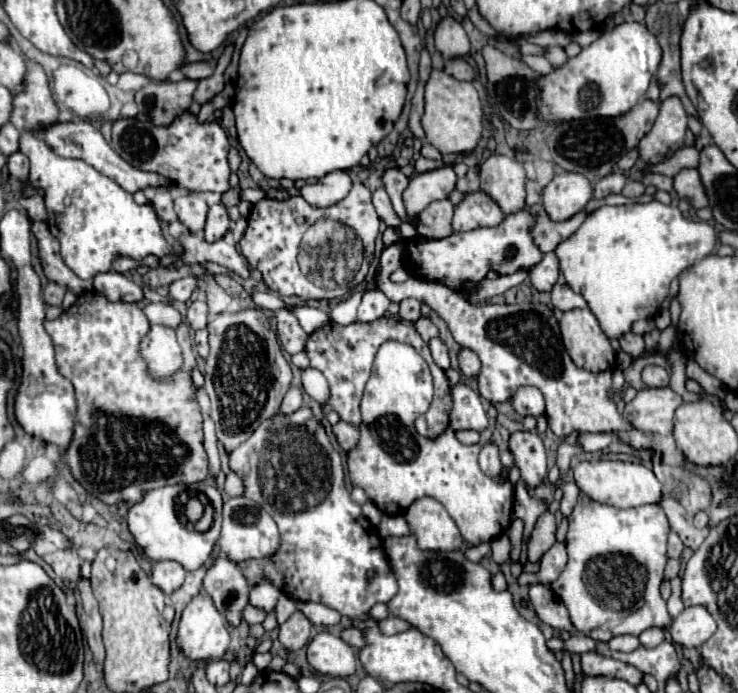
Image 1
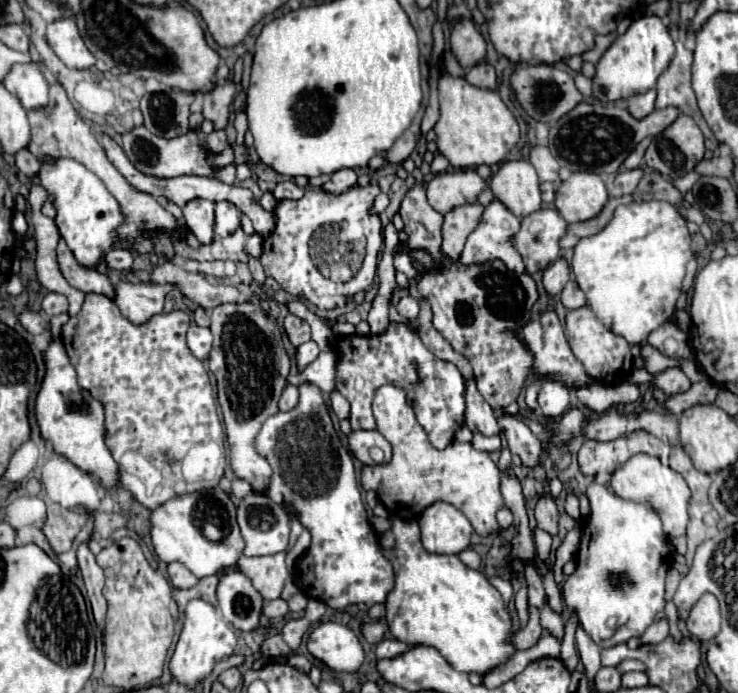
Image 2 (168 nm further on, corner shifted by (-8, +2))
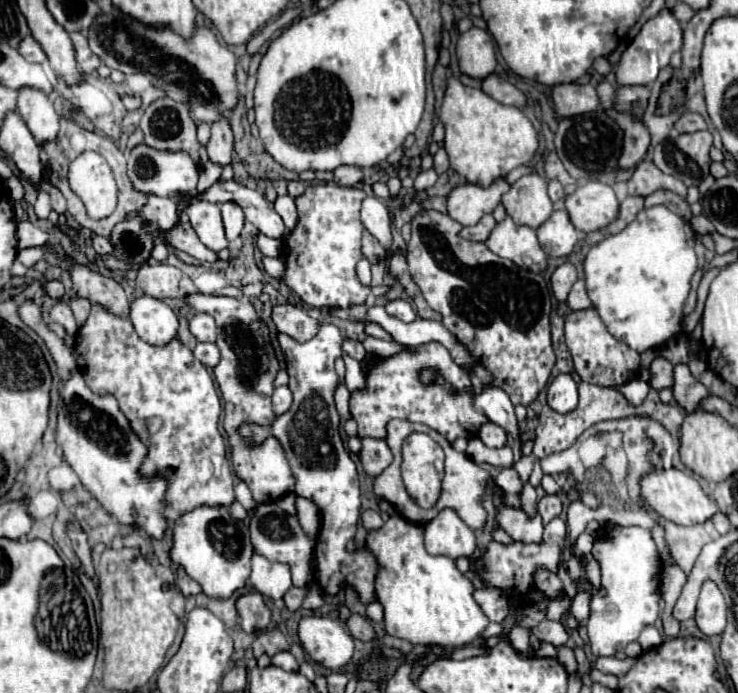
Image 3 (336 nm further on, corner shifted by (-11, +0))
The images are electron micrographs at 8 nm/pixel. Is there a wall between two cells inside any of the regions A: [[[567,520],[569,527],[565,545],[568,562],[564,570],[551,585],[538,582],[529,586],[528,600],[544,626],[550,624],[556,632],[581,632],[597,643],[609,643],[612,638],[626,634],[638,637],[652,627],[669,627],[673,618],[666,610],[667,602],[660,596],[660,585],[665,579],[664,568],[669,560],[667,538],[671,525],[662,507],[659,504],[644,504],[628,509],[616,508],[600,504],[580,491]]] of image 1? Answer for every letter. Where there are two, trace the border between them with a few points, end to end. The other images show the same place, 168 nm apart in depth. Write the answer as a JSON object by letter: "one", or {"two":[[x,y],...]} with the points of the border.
{"A":{"two":[[551,585],[552,592],[567,610],[575,630]]}}

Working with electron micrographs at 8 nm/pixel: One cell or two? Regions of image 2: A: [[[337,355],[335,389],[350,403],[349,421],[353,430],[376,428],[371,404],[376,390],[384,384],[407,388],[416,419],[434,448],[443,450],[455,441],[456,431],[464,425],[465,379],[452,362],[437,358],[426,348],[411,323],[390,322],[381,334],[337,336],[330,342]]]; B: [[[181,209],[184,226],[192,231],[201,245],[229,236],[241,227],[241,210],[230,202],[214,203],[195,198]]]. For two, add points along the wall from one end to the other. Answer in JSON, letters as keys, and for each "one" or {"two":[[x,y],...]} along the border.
{"A":"one","B":{"two":[[215,203],[212,230],[216,237]]}}

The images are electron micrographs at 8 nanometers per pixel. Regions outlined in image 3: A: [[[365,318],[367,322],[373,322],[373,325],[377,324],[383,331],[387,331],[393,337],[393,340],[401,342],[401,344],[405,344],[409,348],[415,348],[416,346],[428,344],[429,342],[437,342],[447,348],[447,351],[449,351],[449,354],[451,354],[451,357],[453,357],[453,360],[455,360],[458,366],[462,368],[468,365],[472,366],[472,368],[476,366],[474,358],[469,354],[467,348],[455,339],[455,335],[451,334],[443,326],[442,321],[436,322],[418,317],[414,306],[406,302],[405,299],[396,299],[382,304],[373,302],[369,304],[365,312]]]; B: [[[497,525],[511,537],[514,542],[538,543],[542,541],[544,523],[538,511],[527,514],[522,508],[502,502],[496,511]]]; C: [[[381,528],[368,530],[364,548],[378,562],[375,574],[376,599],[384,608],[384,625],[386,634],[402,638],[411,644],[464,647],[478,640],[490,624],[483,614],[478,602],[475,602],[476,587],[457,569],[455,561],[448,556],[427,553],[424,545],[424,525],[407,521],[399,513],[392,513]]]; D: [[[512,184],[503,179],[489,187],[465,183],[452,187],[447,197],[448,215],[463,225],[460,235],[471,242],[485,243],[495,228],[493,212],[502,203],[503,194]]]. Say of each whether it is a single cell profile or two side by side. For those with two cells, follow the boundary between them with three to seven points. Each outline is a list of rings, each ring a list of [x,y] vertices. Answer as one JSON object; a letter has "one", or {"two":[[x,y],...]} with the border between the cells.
{"A":{"two":[[383,303],[384,309],[391,316],[397,317],[402,321],[407,322],[417,318]]},"B":"one","C":"one","D":{"two":[[491,214],[487,213],[473,225],[464,227]]}}

